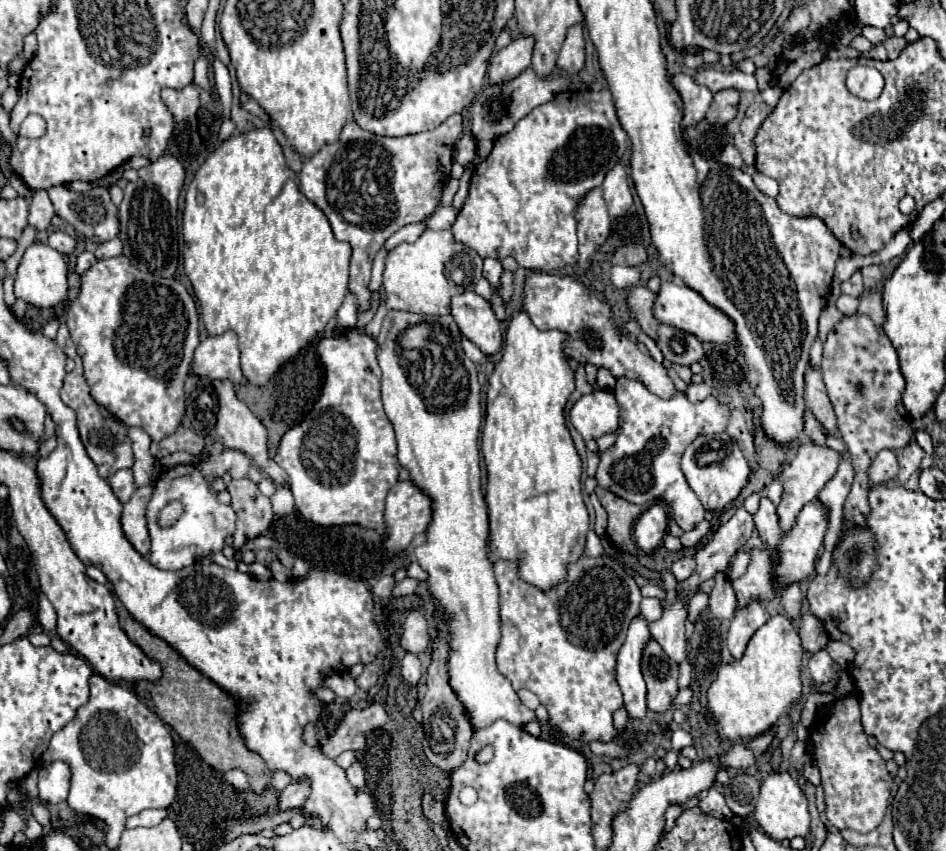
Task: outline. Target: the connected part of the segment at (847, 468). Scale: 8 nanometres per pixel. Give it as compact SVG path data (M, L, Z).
M844 458L838 466L836 476L818 492L816 500L820 500L828 508L828 528L824 538L824 553L816 564L816 573L824 575L828 573L832 558L832 548L836 546L838 534L840 534L840 520L844 516L844 500L850 492L854 480L854 470L850 458Z

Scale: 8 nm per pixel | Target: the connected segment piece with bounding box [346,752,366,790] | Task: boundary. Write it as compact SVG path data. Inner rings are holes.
M356 752L356 762L350 766L350 768L346 768L346 776L348 776L348 780L350 780L350 784L354 786L354 788L358 788L358 790L362 790L364 788L364 768L362 768L362 764L360 764L360 758L362 758L362 754L360 752Z

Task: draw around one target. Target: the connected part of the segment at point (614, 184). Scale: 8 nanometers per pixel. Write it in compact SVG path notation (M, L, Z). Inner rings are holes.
M616 164L606 174L602 188L604 188L604 198L606 198L606 204L608 204L610 216L612 218L624 216L634 202L630 186L628 186L628 176L626 176L626 170L624 170L624 164Z

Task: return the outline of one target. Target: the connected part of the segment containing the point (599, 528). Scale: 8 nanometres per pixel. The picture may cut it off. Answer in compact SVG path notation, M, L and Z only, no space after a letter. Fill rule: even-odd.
M595 493L590 495L590 501L594 507L596 521L595 521L595 533L599 537L603 537L606 535L606 528L607 528L607 513L603 509L600 501L598 500Z

